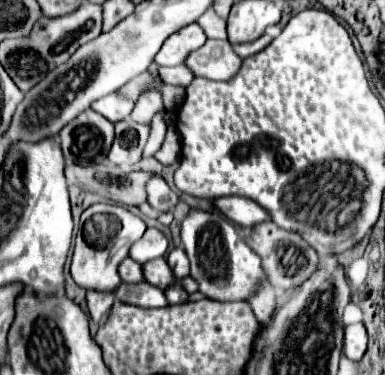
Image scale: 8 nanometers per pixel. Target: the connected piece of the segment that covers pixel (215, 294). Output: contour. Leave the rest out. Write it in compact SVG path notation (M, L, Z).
M191 210L183 220L181 240L191 262L191 276L199 284L199 292L209 300L245 302L255 296L259 284L269 282L261 258L243 242L237 228L219 214Z

